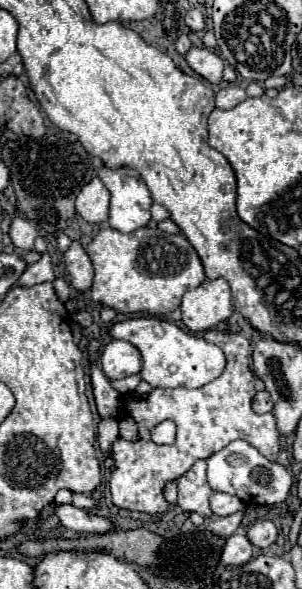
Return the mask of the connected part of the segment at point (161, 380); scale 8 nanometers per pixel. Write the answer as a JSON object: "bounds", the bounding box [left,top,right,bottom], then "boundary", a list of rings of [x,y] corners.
{"bounds":[110,317,226,389],"boundary":[[[138,317],[116,323],[110,329],[114,339],[130,341],[134,347],[140,349],[142,355],[142,379],[152,387],[188,387],[196,389],[202,387],[216,377],[222,375],[226,367],[226,357],[220,347],[208,343],[202,337],[190,335],[176,327],[170,321],[162,321],[156,317]]]}

